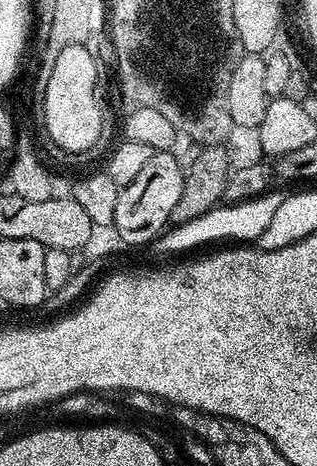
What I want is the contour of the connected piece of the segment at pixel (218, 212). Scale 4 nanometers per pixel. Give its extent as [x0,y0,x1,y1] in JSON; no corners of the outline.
[154,191,285,253]

